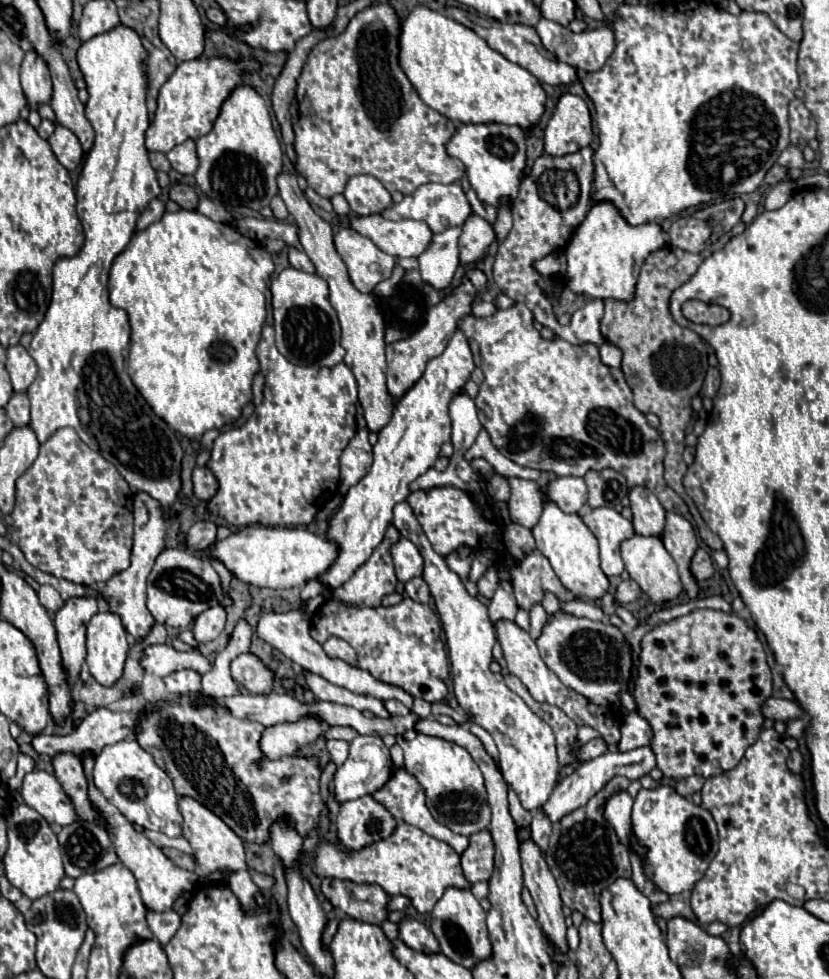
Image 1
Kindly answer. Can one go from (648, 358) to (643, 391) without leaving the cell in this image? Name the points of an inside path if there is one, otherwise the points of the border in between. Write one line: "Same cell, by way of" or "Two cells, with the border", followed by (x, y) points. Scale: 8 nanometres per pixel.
Same cell, by way of (647, 375)

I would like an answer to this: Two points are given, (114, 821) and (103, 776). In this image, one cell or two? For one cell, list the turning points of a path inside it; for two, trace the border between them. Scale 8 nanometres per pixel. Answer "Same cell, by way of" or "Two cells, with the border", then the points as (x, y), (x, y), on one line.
Two cells, with the border (95, 755), (93, 783), (104, 793), (105, 799), (108, 799), (108, 802), (112, 803), (113, 807), (118, 808), (135, 825)

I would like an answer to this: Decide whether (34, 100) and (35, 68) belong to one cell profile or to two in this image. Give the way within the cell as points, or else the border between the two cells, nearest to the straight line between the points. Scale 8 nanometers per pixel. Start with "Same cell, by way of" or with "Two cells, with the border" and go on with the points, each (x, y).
Same cell, by way of (31, 86)

